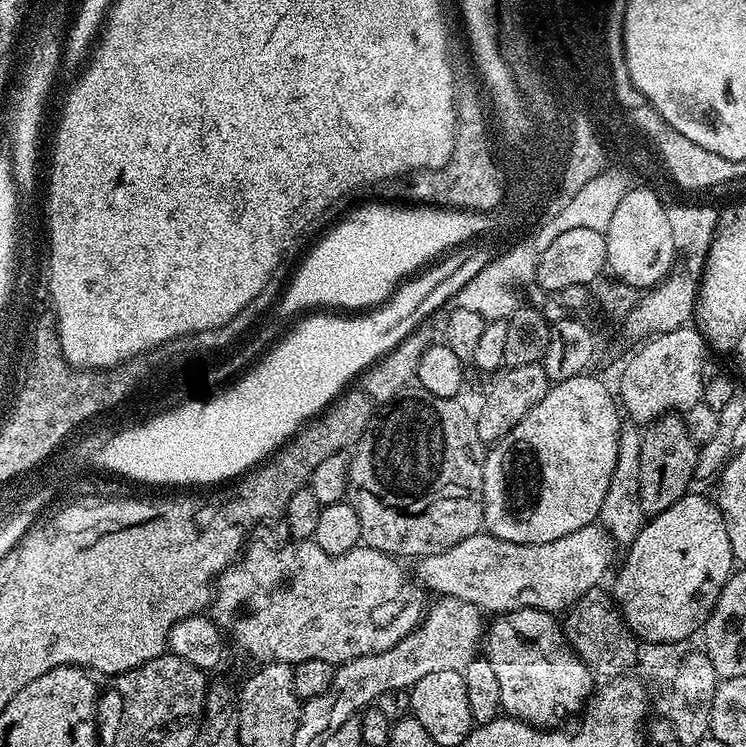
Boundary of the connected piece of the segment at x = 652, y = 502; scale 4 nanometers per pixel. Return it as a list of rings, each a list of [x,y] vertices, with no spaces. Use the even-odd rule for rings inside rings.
[[[680,414],[659,416],[643,429],[638,466],[638,498],[645,517],[662,514],[674,506],[689,491],[688,483],[696,472],[698,446],[688,436],[684,417]]]

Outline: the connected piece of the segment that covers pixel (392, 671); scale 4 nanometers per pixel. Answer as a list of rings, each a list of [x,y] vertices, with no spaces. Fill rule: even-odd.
[[[440,596],[428,608],[428,617],[421,619],[416,625],[416,629],[406,634],[390,650],[375,652],[369,656],[355,656],[353,660],[347,660],[345,664],[339,665],[334,674],[334,682],[330,682],[330,690],[324,696],[319,696],[307,701],[303,705],[300,713],[301,725],[307,724],[328,724],[335,726],[346,722],[351,716],[357,715],[358,710],[371,705],[383,692],[398,690],[399,688],[411,689],[412,685],[417,684],[426,674],[434,674],[437,670],[454,670],[463,672],[464,667],[470,661],[477,659],[479,650],[482,648],[482,637],[486,632],[486,620],[482,615],[481,609],[475,608],[470,602],[462,602],[453,596]]]

